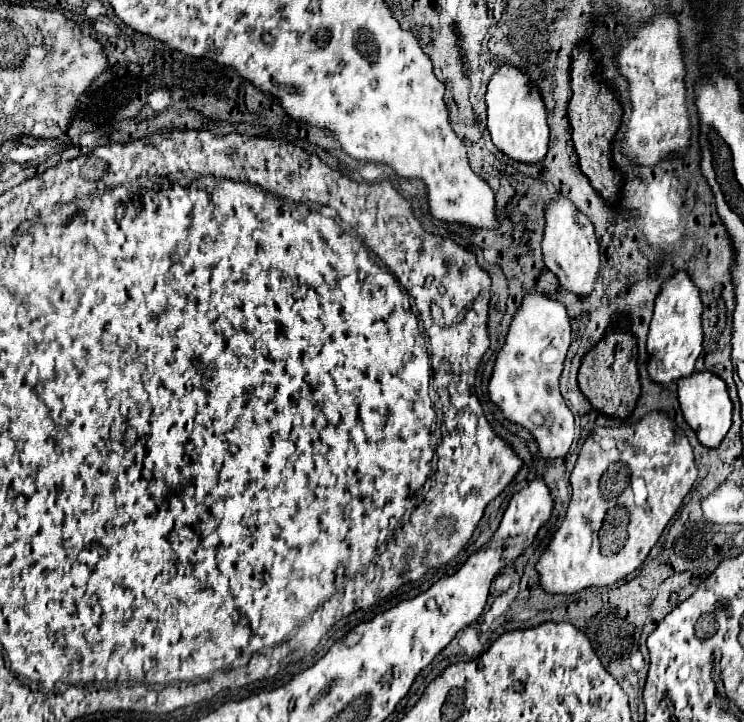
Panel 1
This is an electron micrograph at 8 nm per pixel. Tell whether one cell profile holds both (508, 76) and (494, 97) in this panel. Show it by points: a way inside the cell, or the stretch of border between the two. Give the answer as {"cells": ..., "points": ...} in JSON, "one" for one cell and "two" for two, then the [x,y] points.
{"cells":"one","points":[[498,87]]}

